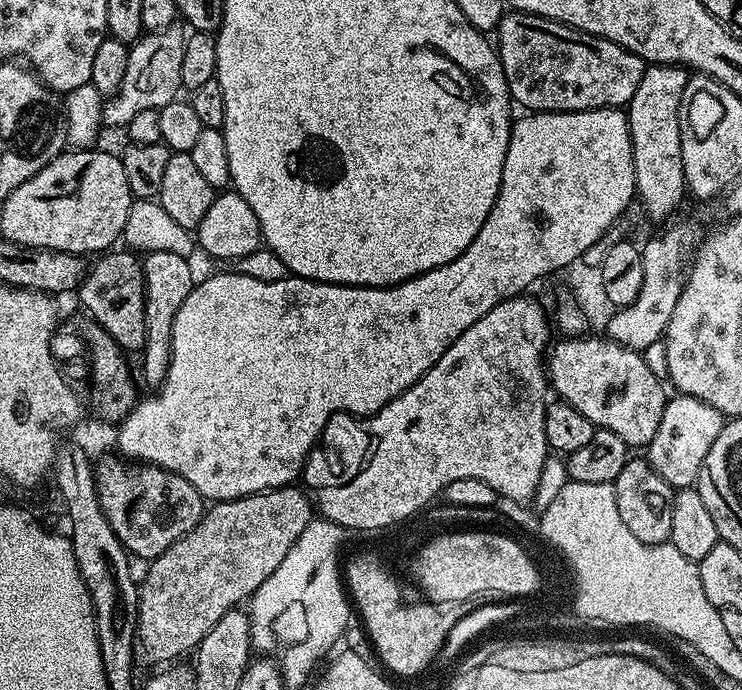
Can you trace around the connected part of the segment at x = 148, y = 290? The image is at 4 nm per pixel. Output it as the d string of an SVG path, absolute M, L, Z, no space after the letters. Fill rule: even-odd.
M154 250L142 260L144 266L144 301L146 302L146 342L139 357L140 368L144 371L144 380L149 389L159 390L166 374L170 370L172 357L172 335L174 334L174 314L178 306L186 302L194 283L189 257L182 254L170 254L166 250Z

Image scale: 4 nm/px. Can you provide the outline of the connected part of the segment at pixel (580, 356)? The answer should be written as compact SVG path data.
M585 334L571 338L560 338L551 345L546 356L546 367L550 388L559 399L565 400L574 410L586 414L597 428L609 428L628 444L629 449L643 449L658 434L658 422L662 422L662 410L666 403L664 388L641 353L622 346L600 334Z

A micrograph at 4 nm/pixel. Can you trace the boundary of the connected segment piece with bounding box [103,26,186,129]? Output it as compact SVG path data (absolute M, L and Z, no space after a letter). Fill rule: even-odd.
M173 26L161 32L141 35L140 39L129 47L122 86L111 98L104 101L103 123L107 127L109 125L123 129L130 122L130 118L134 118L134 114L139 114L141 110L158 110L181 95L182 50L185 39L185 29Z

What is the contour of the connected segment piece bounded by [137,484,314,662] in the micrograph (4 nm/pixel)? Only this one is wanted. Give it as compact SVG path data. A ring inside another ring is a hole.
M291 484L257 495L213 503L194 530L147 565L148 570L137 591L137 649L141 654L143 652L154 662L170 662L179 659L180 654L191 653L223 614L233 611L256 592L314 519L311 497L296 487Z

